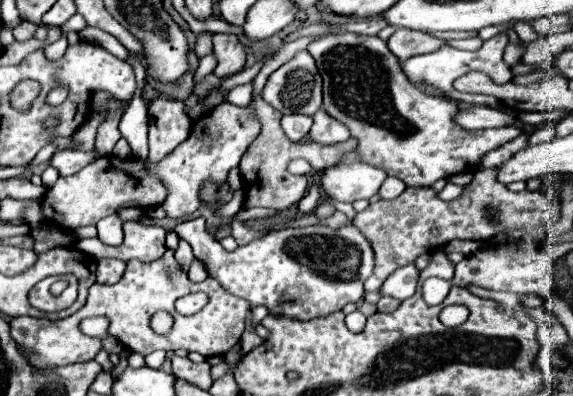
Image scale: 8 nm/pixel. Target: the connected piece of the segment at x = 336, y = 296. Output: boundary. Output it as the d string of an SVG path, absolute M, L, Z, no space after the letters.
M194 218L188 222L180 222L174 232L192 246L194 258L200 260L208 268L208 276L218 280L228 294L248 300L250 306L266 306L272 316L286 316L292 320L312 320L320 316L328 316L332 312L342 310L346 304L358 304L364 298L364 280L372 274L374 254L370 242L354 228L346 226L340 230L328 226L308 226L308 228L286 228L278 232L270 232L260 240L254 240L246 246L238 246L234 252L228 252L220 246L204 230L204 218Z

